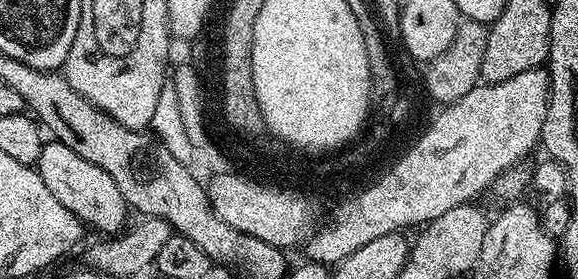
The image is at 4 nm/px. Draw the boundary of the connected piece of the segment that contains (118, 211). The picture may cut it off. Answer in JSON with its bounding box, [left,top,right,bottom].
[35,141,127,237]

